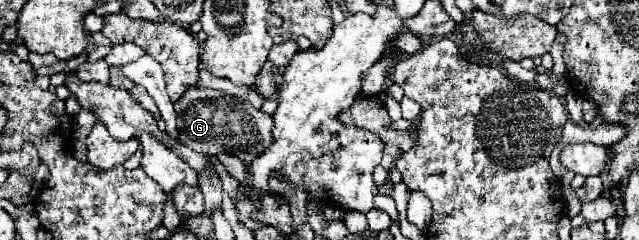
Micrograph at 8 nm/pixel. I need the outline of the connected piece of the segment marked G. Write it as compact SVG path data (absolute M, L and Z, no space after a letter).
M189 87L185 95L175 103L179 123L179 143L197 153L231 153L245 165L271 143L271 115L255 109L251 103L235 99L217 89Z

